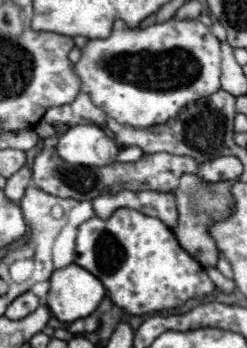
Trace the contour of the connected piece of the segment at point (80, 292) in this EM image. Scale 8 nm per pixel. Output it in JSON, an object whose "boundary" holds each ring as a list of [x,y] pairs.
{"boundary":[[[72,263],[52,273],[50,291],[44,303],[56,319],[72,323],[94,313],[104,295],[104,285],[92,273]]]}

